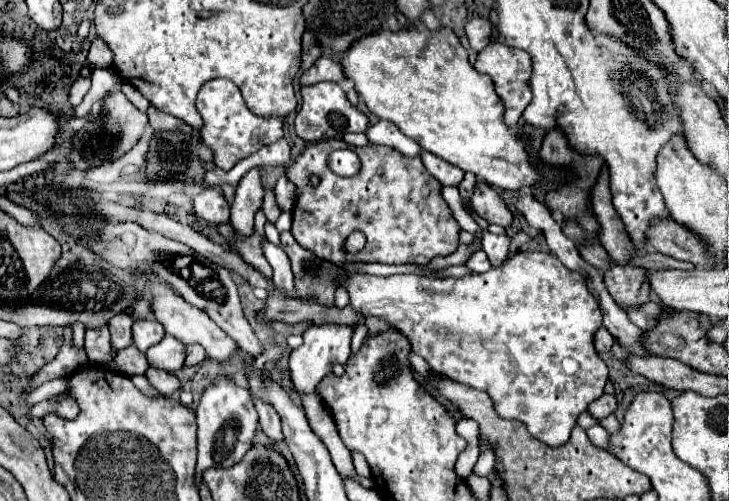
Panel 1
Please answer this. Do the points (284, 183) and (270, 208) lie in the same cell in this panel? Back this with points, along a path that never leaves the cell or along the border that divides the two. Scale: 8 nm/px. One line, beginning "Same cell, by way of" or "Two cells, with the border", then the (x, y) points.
Two cells, with the border (273, 190), (276, 196), (276, 203), (278, 203), (278, 207), (280, 207), (280, 211), (282, 212)

